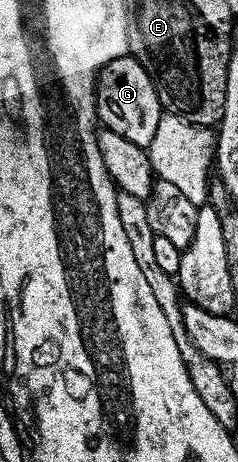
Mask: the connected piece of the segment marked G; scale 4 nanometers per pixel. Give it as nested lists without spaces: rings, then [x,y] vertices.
[[[130,54],[122,58],[114,58],[114,62],[110,62],[100,72],[96,78],[96,110],[95,119],[98,118],[103,127],[108,128],[114,134],[122,134],[122,138],[134,142],[134,146],[148,150],[157,133],[159,120],[162,115],[160,107],[160,99],[154,90],[154,82],[150,78],[150,74],[146,74],[144,67],[139,64]]]

